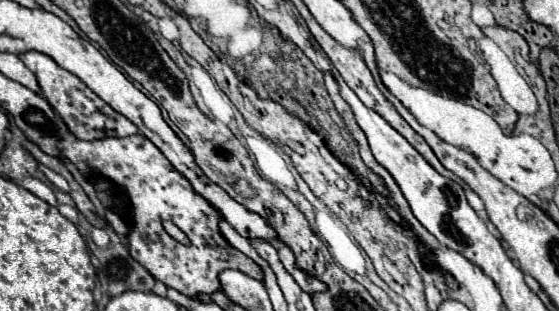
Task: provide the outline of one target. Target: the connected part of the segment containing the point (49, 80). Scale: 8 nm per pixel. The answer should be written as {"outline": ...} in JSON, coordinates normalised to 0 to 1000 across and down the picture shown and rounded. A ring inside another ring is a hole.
{"outline":[[[47,167],[47,174],[36,174],[36,186],[64,238],[82,322],[93,334],[93,347],[107,367],[107,379],[122,399],[122,412],[143,450],[175,450],[175,444],[190,444],[190,437],[247,431],[247,412],[229,379],[222,379],[208,354],[200,354],[182,315],[168,309],[168,296],[161,296],[161,283],[154,283],[154,270],[147,270],[147,257],[140,257],[132,238],[107,219],[89,180],[72,174],[72,167]]]}

